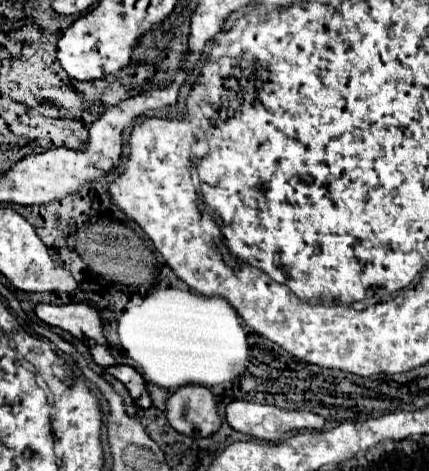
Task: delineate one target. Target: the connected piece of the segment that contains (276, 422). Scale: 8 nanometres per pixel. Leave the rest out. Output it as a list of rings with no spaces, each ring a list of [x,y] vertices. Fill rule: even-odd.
[[[231,401],[225,407],[227,423],[241,433],[263,441],[277,441],[291,429],[323,429],[325,419],[311,411],[287,411],[275,405]]]

